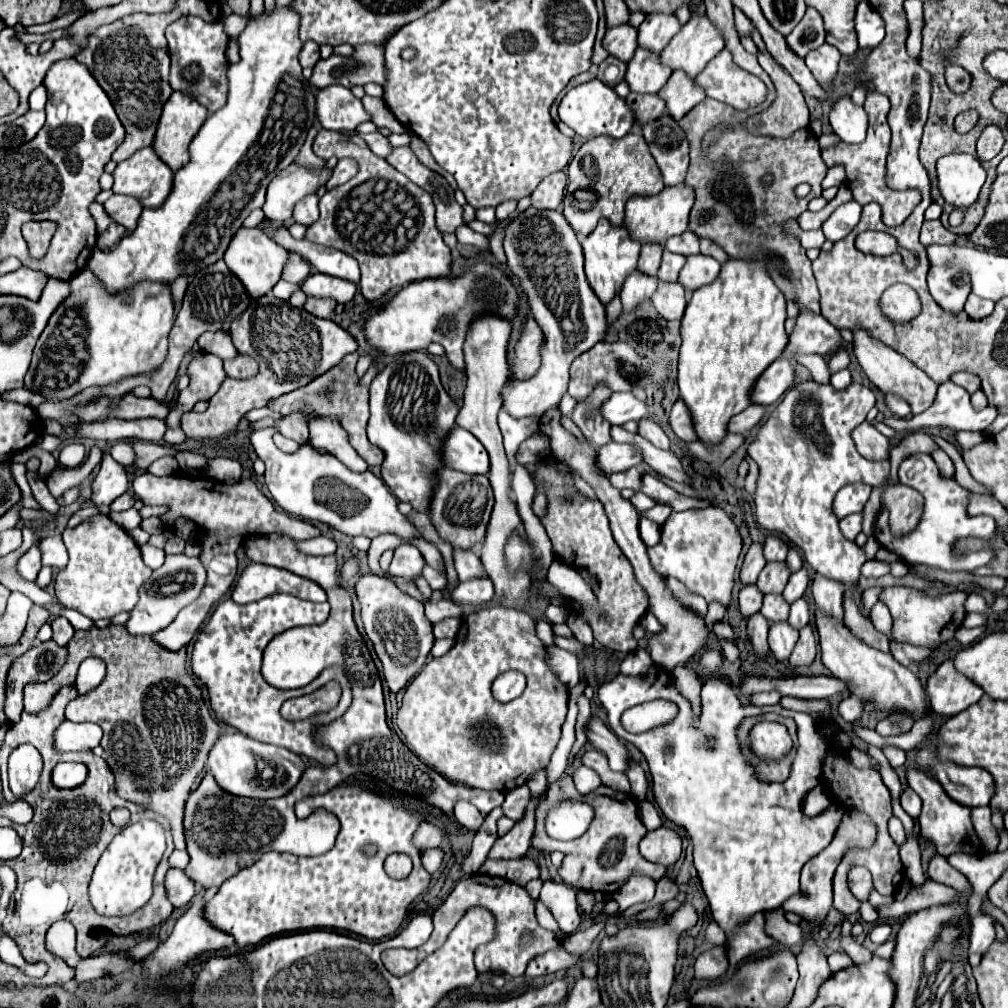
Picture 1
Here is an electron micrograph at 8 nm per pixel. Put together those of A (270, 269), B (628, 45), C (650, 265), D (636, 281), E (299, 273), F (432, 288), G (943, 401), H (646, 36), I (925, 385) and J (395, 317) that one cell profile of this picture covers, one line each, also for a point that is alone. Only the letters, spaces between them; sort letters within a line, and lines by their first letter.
A
B
C
D
E
F J
G
H
I

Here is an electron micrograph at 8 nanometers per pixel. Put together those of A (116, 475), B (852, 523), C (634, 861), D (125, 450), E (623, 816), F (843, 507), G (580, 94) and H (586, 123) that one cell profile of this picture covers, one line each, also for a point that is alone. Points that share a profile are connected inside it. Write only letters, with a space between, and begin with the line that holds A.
A
B
C E
D
F
G H

